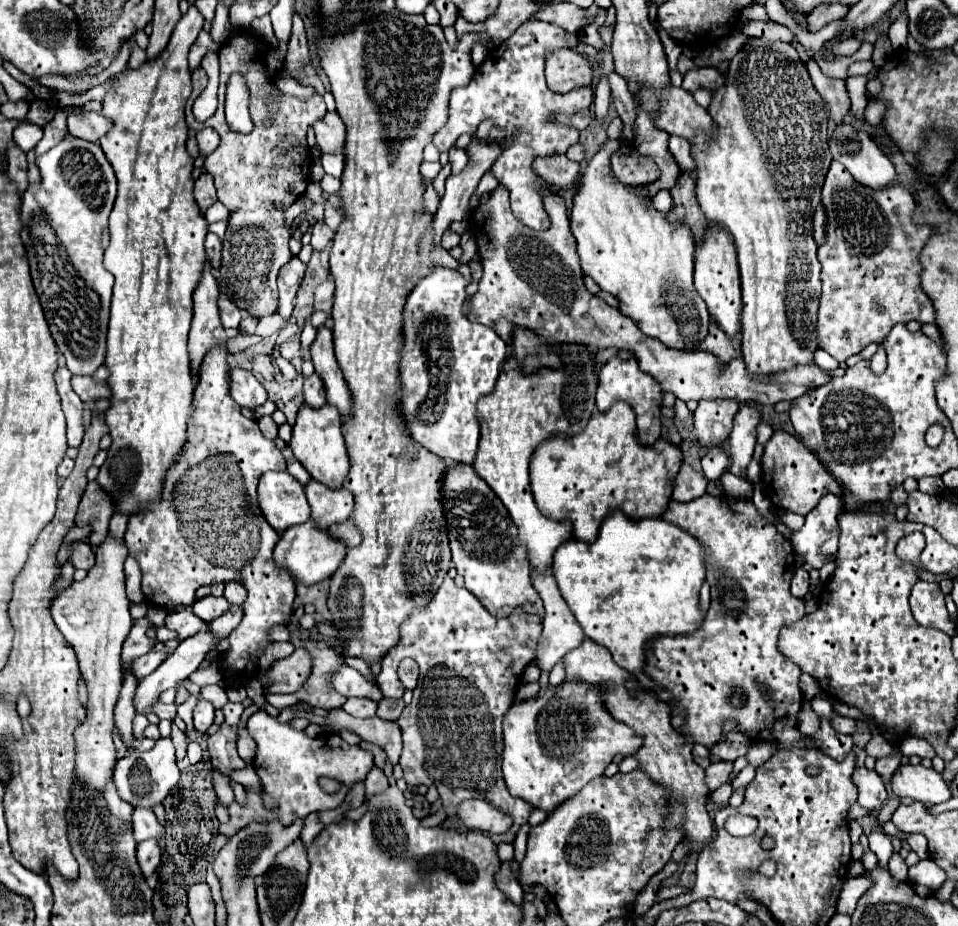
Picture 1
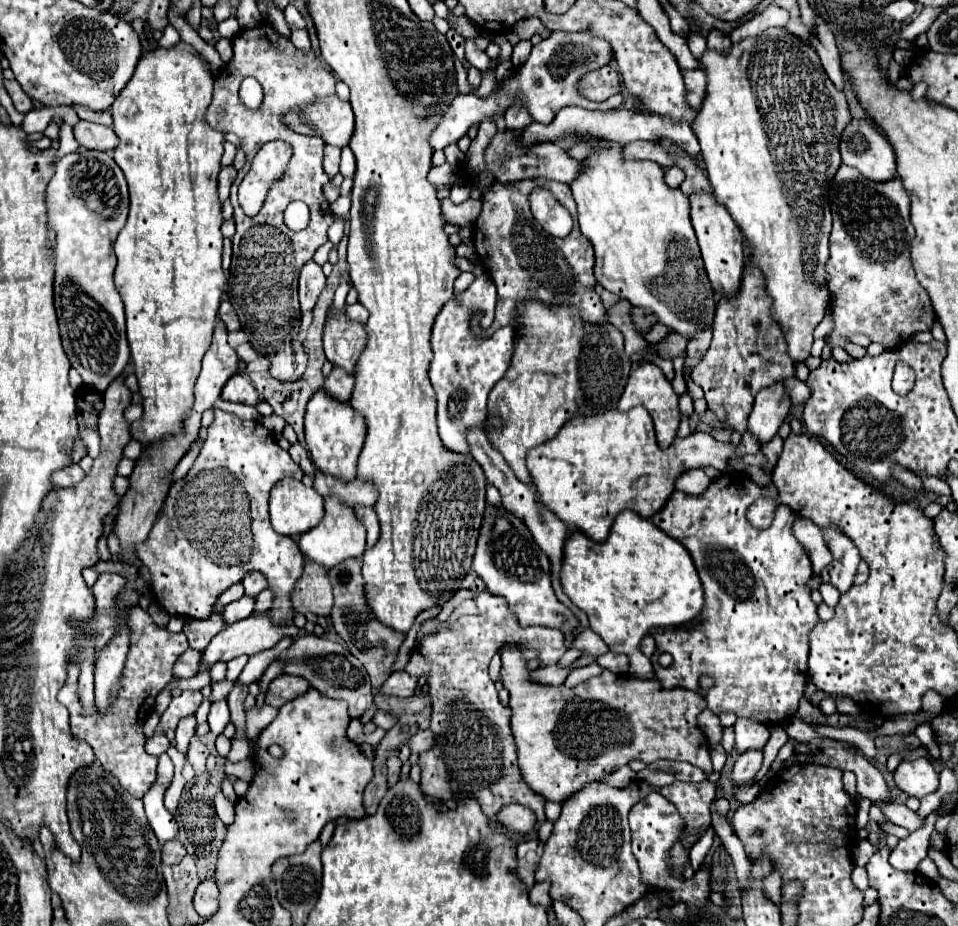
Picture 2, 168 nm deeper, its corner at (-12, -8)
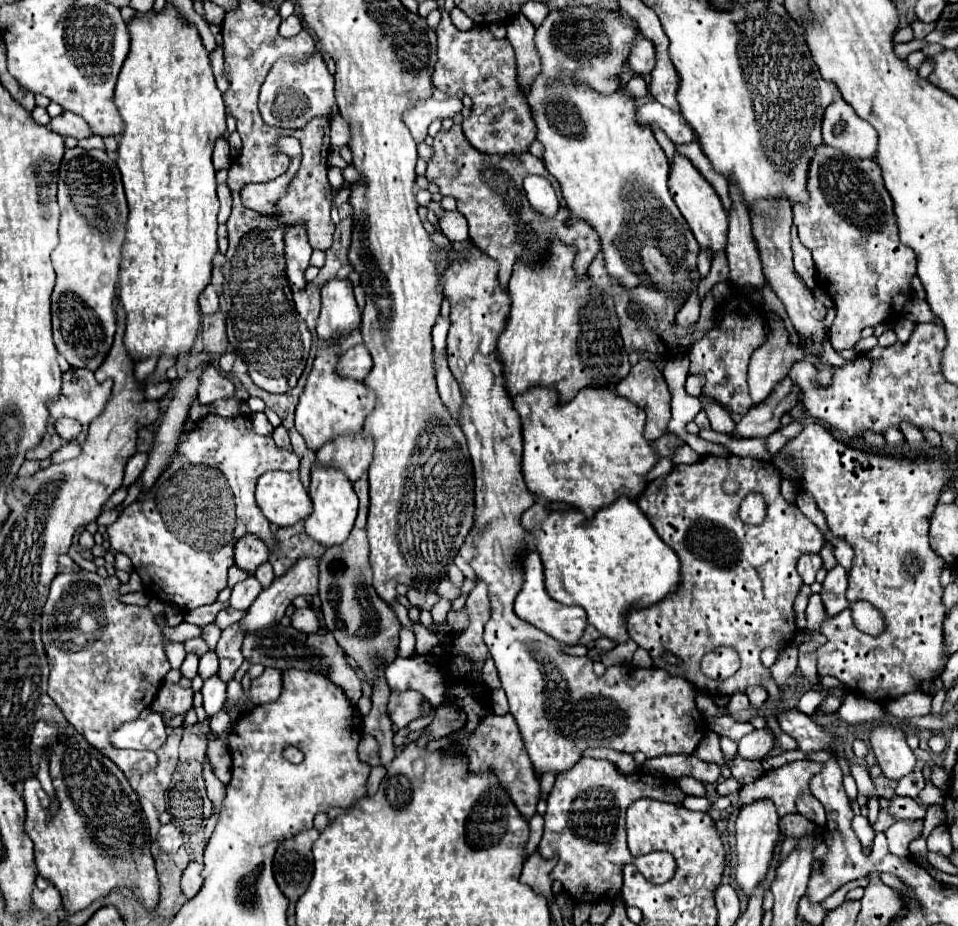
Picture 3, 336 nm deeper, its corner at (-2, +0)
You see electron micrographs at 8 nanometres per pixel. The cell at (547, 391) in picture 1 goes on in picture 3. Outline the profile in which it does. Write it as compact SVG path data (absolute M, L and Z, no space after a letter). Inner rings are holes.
M554 242L550 248L550 260L544 262L544 266L530 266L522 262L516 262L514 266L508 286L512 304L506 326L498 336L498 360L502 362L506 390L512 398L518 394L518 390L542 386L556 390L560 404L564 404L582 388L616 388L616 384L630 372L630 360L618 332L618 318L612 298L596 292L586 276L582 280L576 280L572 260L574 250L570 246Z

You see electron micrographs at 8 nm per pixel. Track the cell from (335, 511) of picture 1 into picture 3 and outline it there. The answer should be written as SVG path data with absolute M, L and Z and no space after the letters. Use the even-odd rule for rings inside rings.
M364 432L356 436L338 436L316 452L316 464L332 466L346 474L350 482L362 478L372 462L372 442L364 438Z

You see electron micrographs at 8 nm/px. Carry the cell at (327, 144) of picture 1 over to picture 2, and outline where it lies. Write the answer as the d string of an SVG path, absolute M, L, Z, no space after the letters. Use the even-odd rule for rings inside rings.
M336 94L284 114L282 122L298 134L322 136L326 144L338 148L348 146L354 132L352 106L350 102L340 100Z

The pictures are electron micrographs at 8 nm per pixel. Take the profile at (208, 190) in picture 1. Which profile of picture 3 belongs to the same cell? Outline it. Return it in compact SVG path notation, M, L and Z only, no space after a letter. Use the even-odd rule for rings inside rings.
M218 138L216 140L216 146L214 146L214 168L216 170L222 170L222 168L230 168L230 154L228 154L228 142L224 138Z

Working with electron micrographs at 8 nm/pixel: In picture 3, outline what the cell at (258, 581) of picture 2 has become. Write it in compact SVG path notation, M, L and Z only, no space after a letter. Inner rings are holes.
M244 536L236 542L236 566L248 574L254 574L256 568L264 562L268 562L268 548L264 546L264 542L260 542L254 536Z

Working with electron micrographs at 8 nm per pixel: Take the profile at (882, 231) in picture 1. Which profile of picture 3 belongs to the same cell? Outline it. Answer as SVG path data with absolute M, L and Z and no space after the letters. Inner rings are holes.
M820 146L818 152L814 154L814 160L810 164L808 170L808 190L810 190L810 202L808 204L796 204L794 206L794 224L798 228L798 236L800 242L812 252L814 264L816 264L816 272L818 272L818 280L826 280L826 292L828 296L832 296L834 306L836 306L836 318L834 324L830 328L830 342L834 346L834 350L844 350L844 348L852 348L852 344L860 338L860 330L866 326L878 326L882 322L888 322L894 312L902 312L906 300L912 296L912 278L916 276L916 258L914 252L908 246L902 246L898 240L898 224L896 224L896 214L894 214L894 204L892 198L884 186L882 180L882 170L878 168L876 160L852 160L848 156L838 156L838 150L830 148L830 146Z

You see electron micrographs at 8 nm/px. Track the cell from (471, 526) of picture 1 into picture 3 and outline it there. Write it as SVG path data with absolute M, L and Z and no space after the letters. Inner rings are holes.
M526 548L522 554L522 572L524 572L524 586L516 596L514 602L514 612L518 618L522 618L524 622L544 630L546 634L550 634L552 638L556 638L562 644L578 644L578 638L582 636L584 628L586 628L586 612L578 606L564 606L558 604L554 598L548 596L546 588L544 588L544 566L542 560L538 556L538 552L534 548Z

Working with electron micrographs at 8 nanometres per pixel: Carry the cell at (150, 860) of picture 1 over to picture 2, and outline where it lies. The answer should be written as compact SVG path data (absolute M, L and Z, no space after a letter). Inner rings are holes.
M170 840L162 846L162 862L168 866L178 864L186 856L186 848L182 846L180 840Z

